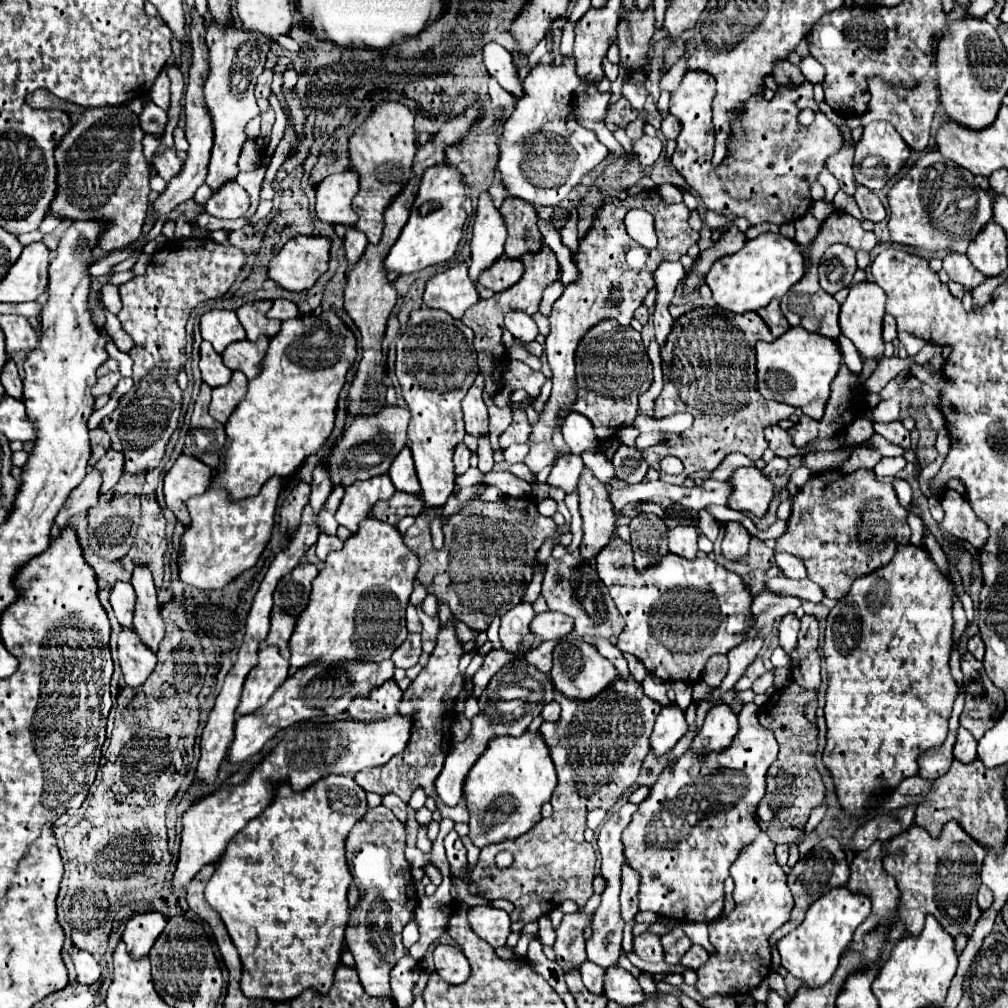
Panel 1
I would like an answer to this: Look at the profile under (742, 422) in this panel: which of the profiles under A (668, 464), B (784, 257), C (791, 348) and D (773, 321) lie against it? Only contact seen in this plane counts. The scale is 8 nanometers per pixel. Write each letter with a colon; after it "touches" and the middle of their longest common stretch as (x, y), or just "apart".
A: touches (673, 456)
B: touches (731, 311)
C: touches (756, 377)
D: touches (765, 324)

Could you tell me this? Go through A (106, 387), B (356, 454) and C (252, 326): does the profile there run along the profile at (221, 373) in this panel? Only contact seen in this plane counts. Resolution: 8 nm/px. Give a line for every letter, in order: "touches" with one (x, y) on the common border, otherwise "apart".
A: apart
B: apart
C: apart

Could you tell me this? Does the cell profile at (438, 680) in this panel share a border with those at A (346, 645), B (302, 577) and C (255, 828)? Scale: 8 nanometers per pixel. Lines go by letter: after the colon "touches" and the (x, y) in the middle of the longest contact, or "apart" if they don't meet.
A: apart
B: apart
C: touches (358, 784)

